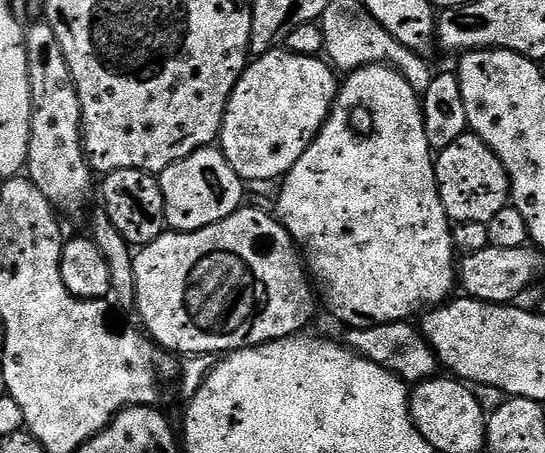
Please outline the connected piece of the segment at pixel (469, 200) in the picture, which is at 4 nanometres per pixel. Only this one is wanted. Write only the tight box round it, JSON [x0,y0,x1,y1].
[434,132,511,222]

